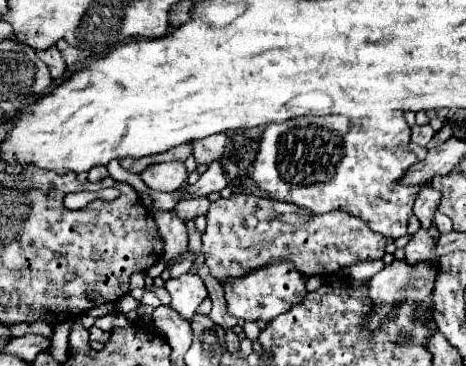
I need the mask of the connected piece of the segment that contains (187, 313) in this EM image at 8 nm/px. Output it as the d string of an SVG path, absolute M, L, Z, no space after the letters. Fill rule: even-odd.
M184 273L178 279L168 279L166 289L172 297L170 305L174 307L174 311L178 311L188 321L196 313L196 307L208 297L204 281L200 279L200 275L194 273Z

